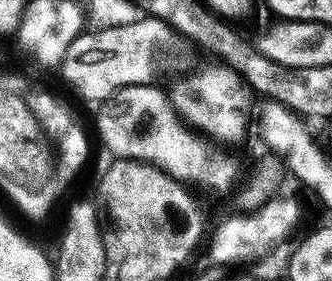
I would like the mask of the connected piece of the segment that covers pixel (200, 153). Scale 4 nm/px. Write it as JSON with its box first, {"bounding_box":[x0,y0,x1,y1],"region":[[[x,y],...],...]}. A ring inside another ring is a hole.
{"bounding_box":[95,83,234,192],"region":[[[154,83],[130,84],[117,89],[108,100],[98,105],[99,117],[95,120],[95,128],[104,146],[112,152],[110,155],[120,160],[140,160],[152,164],[168,172],[175,180],[193,180],[211,187],[215,192],[234,189],[234,160],[219,153],[220,149],[214,143],[184,124],[171,104],[170,95],[155,87]]]}

